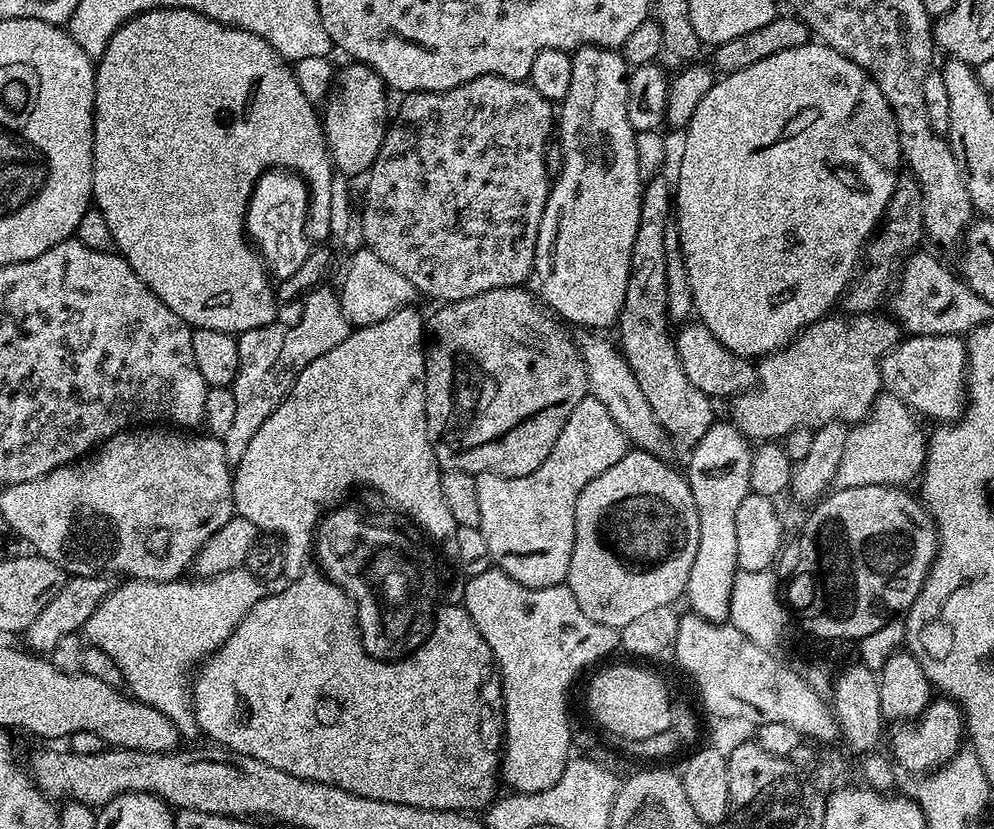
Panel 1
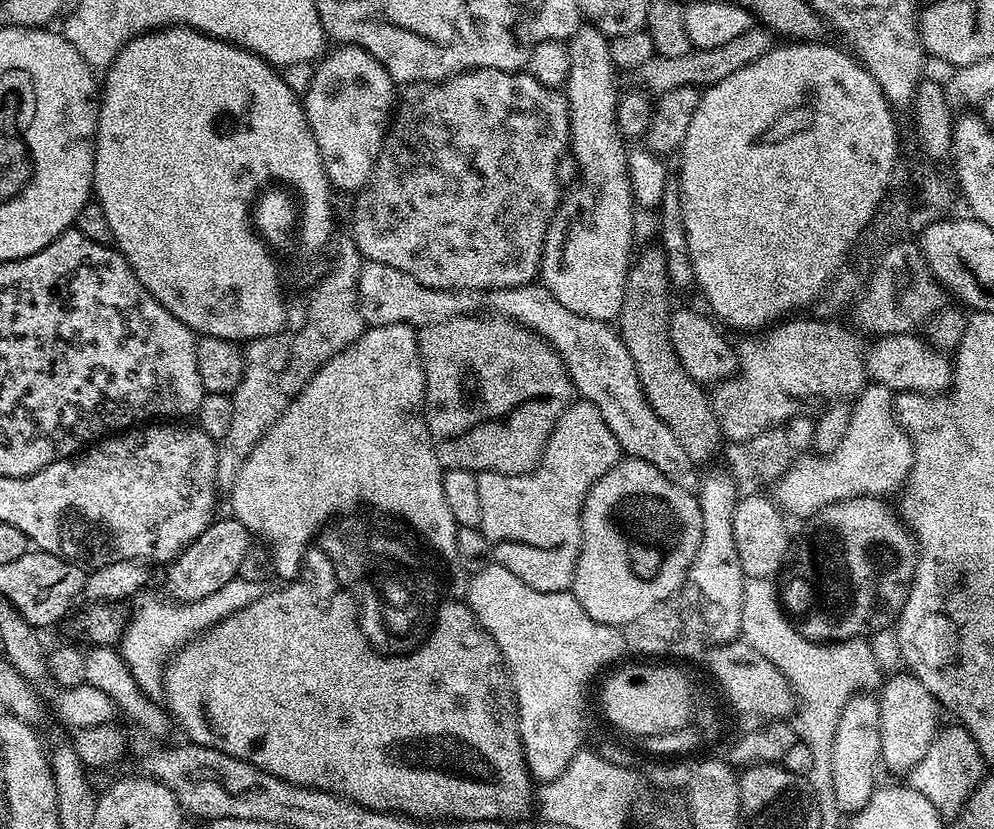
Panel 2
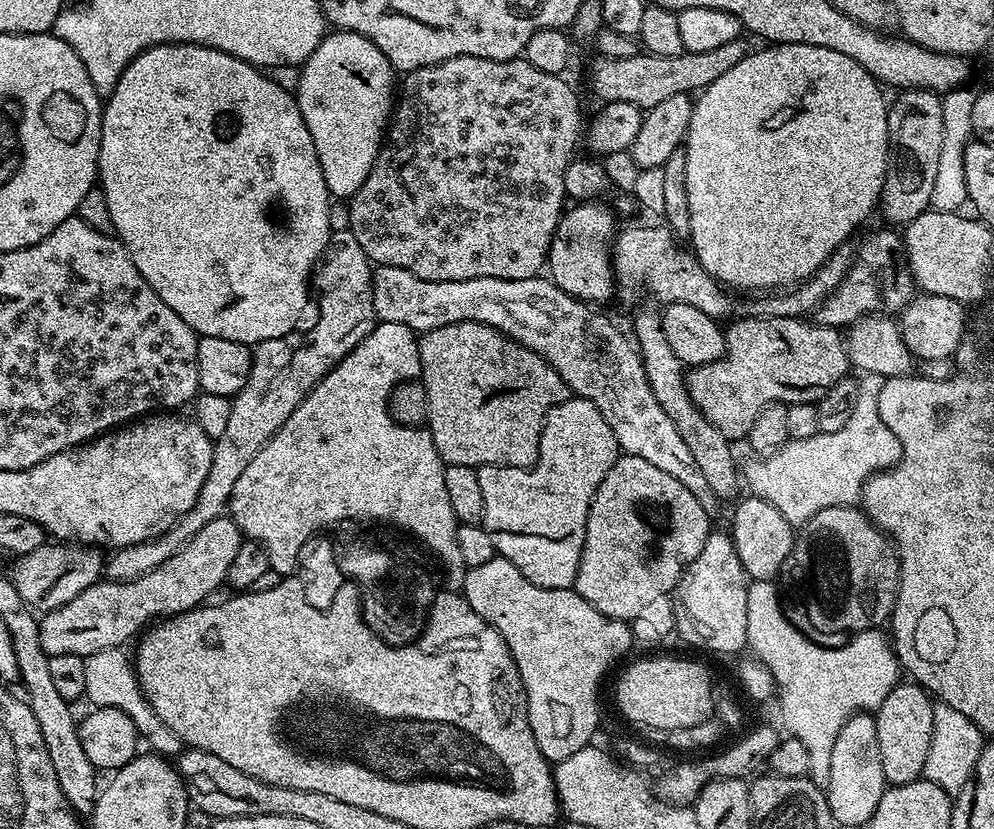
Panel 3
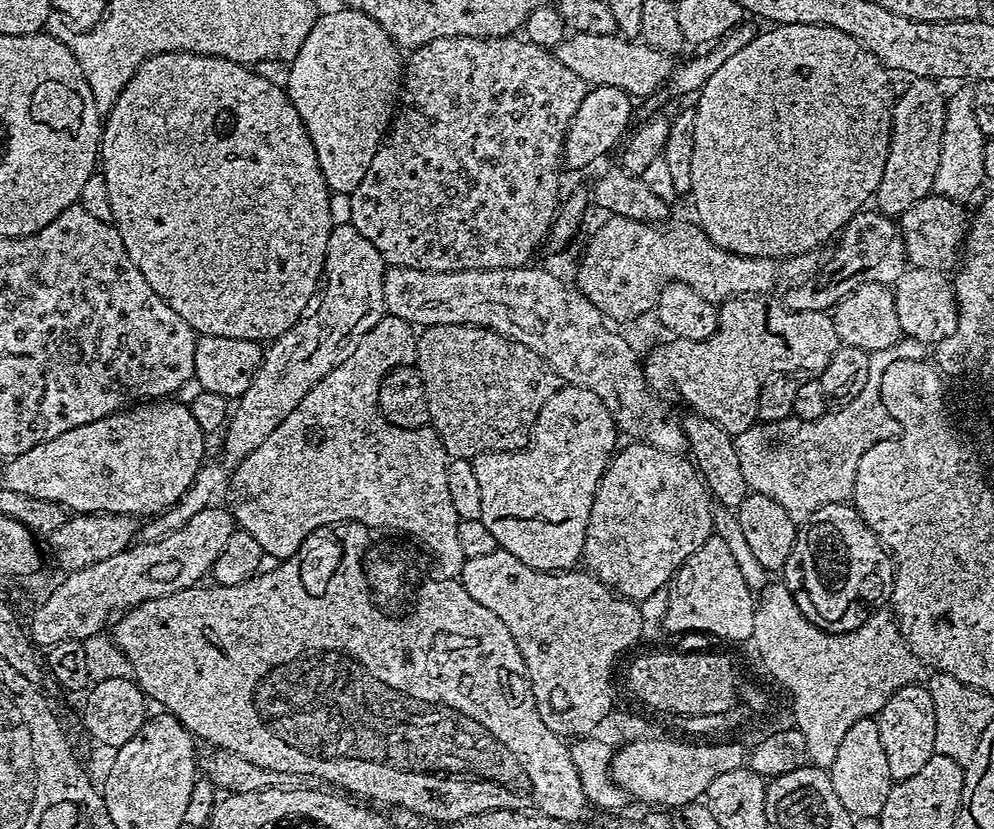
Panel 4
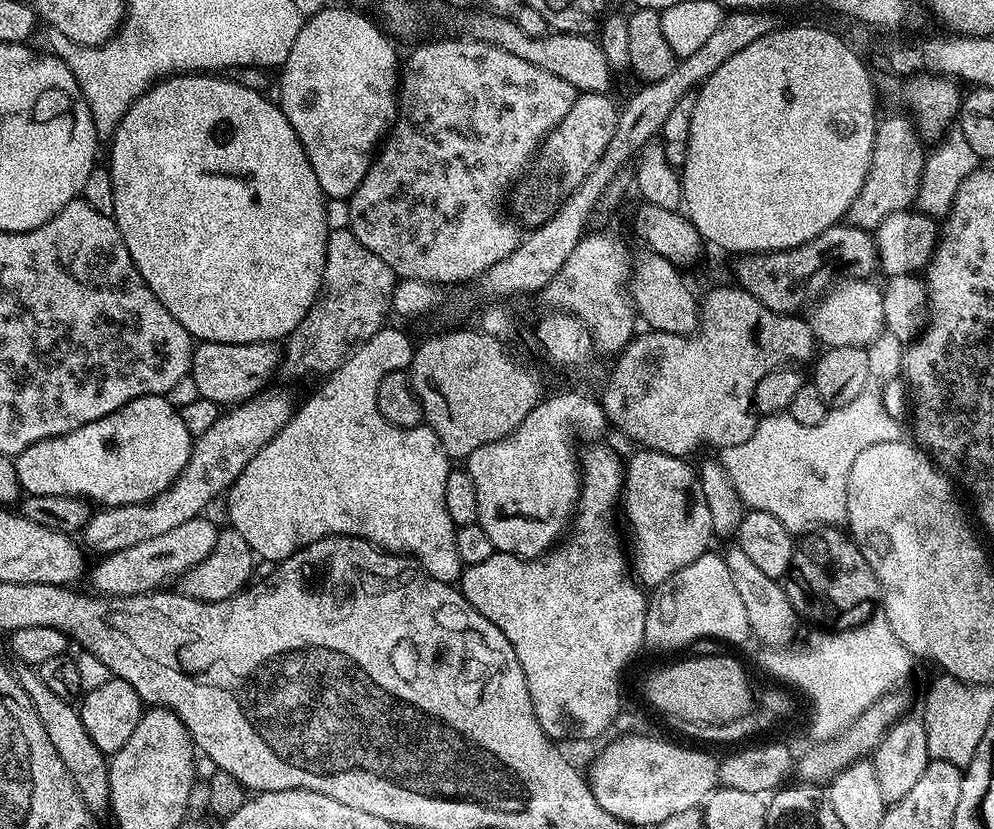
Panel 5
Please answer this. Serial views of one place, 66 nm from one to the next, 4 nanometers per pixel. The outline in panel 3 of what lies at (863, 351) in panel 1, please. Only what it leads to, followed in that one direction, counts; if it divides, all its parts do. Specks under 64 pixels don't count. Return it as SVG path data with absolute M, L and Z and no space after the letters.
M757 316L736 318L727 325L724 333L724 358L709 364L695 365L687 373L690 398L702 410L702 414L729 442L743 441L750 426L762 414L768 404L779 404L785 399L784 388L820 388L827 390L834 382L849 375L850 361L843 335L835 328L827 328L808 318L770 317L760 319Z

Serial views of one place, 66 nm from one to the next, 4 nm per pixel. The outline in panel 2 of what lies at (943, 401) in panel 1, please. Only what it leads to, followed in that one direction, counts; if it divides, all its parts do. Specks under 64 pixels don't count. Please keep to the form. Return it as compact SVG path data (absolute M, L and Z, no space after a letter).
M903 332L897 336L881 336L873 348L866 352L868 375L875 383L891 388L893 393L923 392L943 394L952 386L954 364L943 351L937 350L927 339L919 340L919 335Z

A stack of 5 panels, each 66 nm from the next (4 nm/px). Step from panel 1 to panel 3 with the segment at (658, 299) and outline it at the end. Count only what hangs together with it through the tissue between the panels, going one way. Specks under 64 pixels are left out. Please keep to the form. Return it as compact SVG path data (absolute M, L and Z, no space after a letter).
M644 308L632 320L632 332L635 347L638 349L641 360L644 361L644 373L650 382L650 390L654 398L658 398L658 406L666 410L666 418L678 426L678 434L682 434L682 442L694 454L696 471L700 478L707 479L707 485L714 490L714 494L721 502L727 502L736 492L736 460L732 457L733 445L698 410L696 403L688 393L685 365L681 364L678 354L670 350L670 342L666 342L666 334L662 330L661 313L652 308Z

